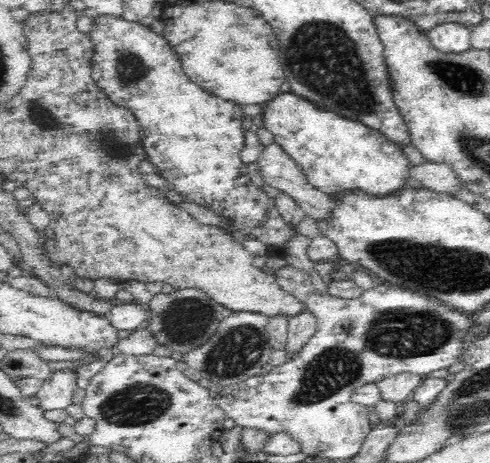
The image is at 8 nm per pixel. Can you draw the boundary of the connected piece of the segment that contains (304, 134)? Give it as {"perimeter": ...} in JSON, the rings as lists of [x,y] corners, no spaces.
{"perimeter":[[[282,93],[266,104],[262,115],[264,128],[273,133],[274,141],[296,161],[310,187],[315,187],[334,203],[356,192],[384,199],[410,188],[408,178],[412,164],[402,149],[362,124],[340,119],[334,112],[319,110],[291,93]]]}

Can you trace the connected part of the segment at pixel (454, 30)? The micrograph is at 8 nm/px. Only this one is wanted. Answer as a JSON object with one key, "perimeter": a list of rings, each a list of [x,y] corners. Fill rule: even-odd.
{"perimeter":[[[440,24],[428,32],[427,37],[440,53],[458,55],[472,49],[471,32],[458,24]]]}

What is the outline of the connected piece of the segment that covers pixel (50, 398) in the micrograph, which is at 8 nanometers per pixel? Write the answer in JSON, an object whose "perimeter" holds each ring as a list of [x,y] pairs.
{"perimeter":[[[54,370],[50,381],[44,381],[42,388],[35,394],[38,397],[38,406],[44,412],[62,410],[72,404],[72,395],[76,386],[76,372],[66,370]]]}

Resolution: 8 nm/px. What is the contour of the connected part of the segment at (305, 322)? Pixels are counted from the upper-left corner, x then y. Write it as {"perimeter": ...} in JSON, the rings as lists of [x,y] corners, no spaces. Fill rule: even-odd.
{"perimeter":[[[304,312],[303,315],[288,321],[287,340],[284,347],[288,360],[296,358],[304,350],[306,344],[310,343],[317,332],[316,325],[316,318],[310,312]]]}

